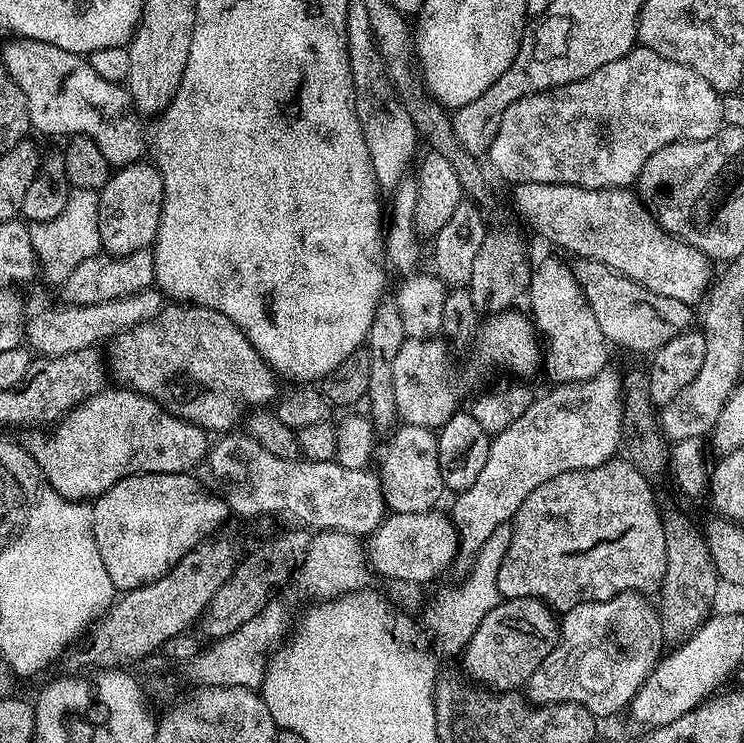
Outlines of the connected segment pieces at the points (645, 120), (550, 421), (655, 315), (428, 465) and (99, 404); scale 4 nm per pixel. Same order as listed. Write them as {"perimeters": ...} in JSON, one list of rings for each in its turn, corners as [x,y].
{"perimeters":[[[[637,46],[628,55],[618,58],[618,62],[606,62],[606,66],[578,82],[530,94],[514,102],[510,110],[502,114],[502,126],[498,126],[498,134],[494,134],[486,160],[496,167],[502,179],[512,179],[513,185],[546,182],[579,188],[628,188],[635,185],[650,154],[658,154],[662,146],[683,140],[705,140],[723,127],[724,101],[706,78],[698,78],[694,70],[670,62],[654,54],[654,50]]],[[[612,370],[598,373],[594,378],[581,380],[578,384],[559,384],[545,396],[537,395],[531,406],[506,430],[492,436],[490,458],[486,458],[486,466],[478,473],[474,486],[459,493],[452,504],[450,521],[456,529],[458,552],[461,557],[475,557],[483,543],[498,530],[498,526],[509,523],[516,511],[542,486],[542,482],[550,482],[550,478],[558,478],[558,474],[566,474],[570,470],[597,468],[617,455],[616,447],[621,447],[622,433],[622,380]]],[[[576,258],[571,261],[570,267],[609,345],[618,344],[632,352],[651,354],[666,346],[670,338],[676,338],[693,327],[694,308],[691,304],[678,302],[678,298],[666,298],[666,294],[654,294],[654,290],[646,290],[646,286],[626,278],[602,262]]],[[[401,423],[392,434],[388,440],[388,449],[384,452],[384,461],[378,467],[380,489],[387,511],[398,514],[433,511],[439,505],[436,503],[439,502],[440,495],[445,495],[446,492],[442,470],[438,470],[437,433],[431,428]]],[[[123,386],[105,387],[97,396],[84,400],[72,412],[51,429],[48,437],[44,434],[32,434],[26,440],[26,447],[40,467],[41,477],[46,481],[47,487],[53,488],[67,500],[81,502],[91,501],[101,496],[110,486],[114,486],[122,478],[137,476],[143,472],[175,472],[191,473],[205,463],[210,451],[210,436],[197,424],[178,418],[170,414],[156,400],[143,396],[141,392],[134,392]]]]}

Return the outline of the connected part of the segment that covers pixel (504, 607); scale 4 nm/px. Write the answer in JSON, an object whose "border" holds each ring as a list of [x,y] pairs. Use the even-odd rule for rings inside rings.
{"border":[[[534,598],[504,600],[482,618],[474,638],[463,648],[464,668],[470,679],[493,693],[516,692],[527,685],[530,674],[542,666],[559,638],[557,613],[547,604]]]}

